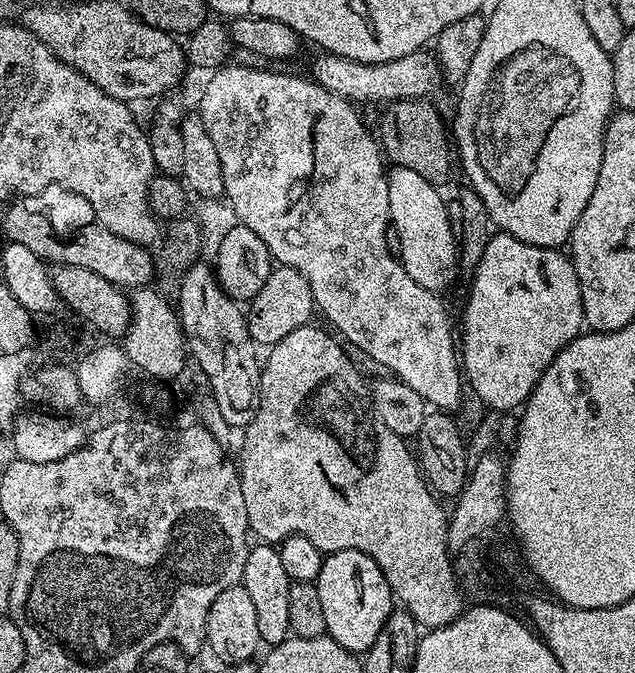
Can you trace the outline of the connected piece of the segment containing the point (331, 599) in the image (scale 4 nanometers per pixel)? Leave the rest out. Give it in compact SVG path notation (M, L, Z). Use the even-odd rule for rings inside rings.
M338 550L329 552L322 562L322 570L315 580L318 598L322 601L322 610L326 617L326 633L332 637L338 646L357 654L367 653L370 646L374 646L374 638L382 630L386 618L394 610L394 597L382 570L366 553L358 550Z

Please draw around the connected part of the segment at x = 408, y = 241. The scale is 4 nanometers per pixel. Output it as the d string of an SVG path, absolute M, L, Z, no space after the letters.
M393 165L388 171L387 194L390 199L390 222L399 232L403 268L418 286L437 294L443 293L458 277L458 238L450 230L448 206L439 187L414 170Z

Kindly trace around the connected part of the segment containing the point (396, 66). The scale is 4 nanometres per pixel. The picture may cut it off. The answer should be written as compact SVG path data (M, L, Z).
M428 50L406 54L406 58L394 58L394 62L381 64L363 64L324 52L313 62L310 76L335 96L343 96L360 106L376 104L379 100L393 102L428 98L431 97L431 92L442 84L440 61Z

